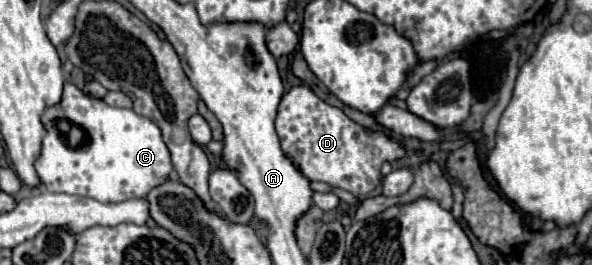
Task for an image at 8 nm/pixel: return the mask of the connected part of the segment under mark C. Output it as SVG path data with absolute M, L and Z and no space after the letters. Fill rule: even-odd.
M68 76L62 90L62 100L42 112L42 124L46 136L42 138L40 156L34 162L40 184L48 192L64 192L88 196L98 202L124 202L130 198L144 198L156 184L162 184L172 172L172 162L168 148L162 140L160 128L146 116L136 114L134 110L108 106L104 100L84 94L76 88Z

